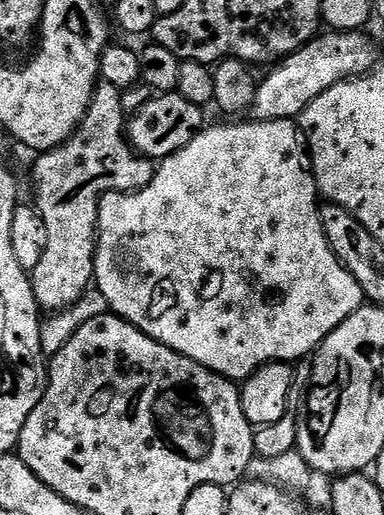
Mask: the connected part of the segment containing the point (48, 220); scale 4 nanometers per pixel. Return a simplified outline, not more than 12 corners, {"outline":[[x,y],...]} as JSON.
{"outline":[[98,83],[79,128],[35,164],[49,233],[29,274],[47,314],[95,278],[99,202],[156,165],[125,131],[123,92]]}

